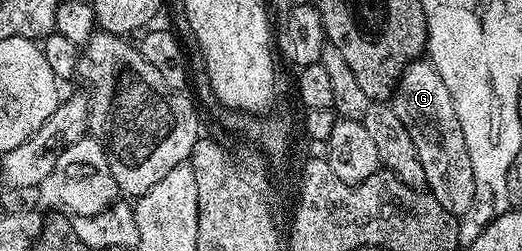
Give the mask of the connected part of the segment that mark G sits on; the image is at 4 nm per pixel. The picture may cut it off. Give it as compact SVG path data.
M417 59L409 63L390 104L406 131L410 131L410 139L414 139L414 151L418 151L422 163L427 192L438 199L446 211L457 215L468 213L476 198L470 151L466 151L466 135L462 135L462 123L458 123L458 115L454 115L450 91L446 91L446 83L442 83L442 75L438 75L431 61Z

